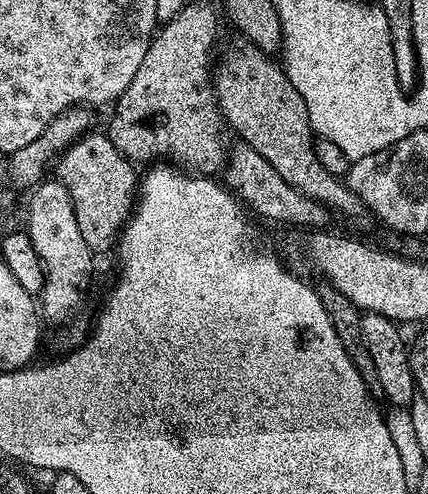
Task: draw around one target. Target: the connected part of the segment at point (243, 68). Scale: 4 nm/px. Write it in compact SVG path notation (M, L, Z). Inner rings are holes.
M240 43L220 60L218 57L213 68L215 97L230 131L234 135L236 132L242 143L257 150L257 154L261 154L261 158L265 158L265 162L269 162L269 166L289 182L289 186L301 190L301 194L321 202L336 215L365 216L366 208L353 190L349 190L340 177L329 174L329 170L321 166L315 153L316 137L305 110L305 98L301 98L297 86L287 80L284 65L253 43Z

